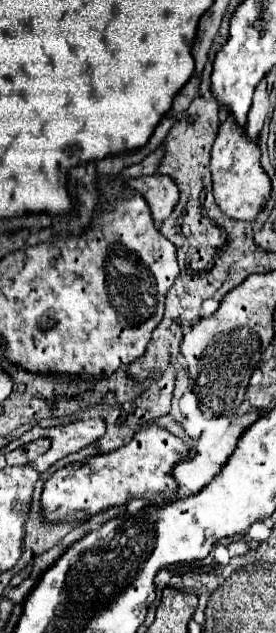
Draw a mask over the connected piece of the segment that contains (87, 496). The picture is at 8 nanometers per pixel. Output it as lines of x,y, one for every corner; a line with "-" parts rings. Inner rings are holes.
159,426
141,428
125,448
121,446
121,450
97,454
85,466
73,464
71,478
67,478
67,468
51,474
41,494
43,522
83,522
99,512
127,504
133,498
143,498
147,504
155,504
155,500
173,500
177,484
173,482
171,468
187,454
187,444
167,430

